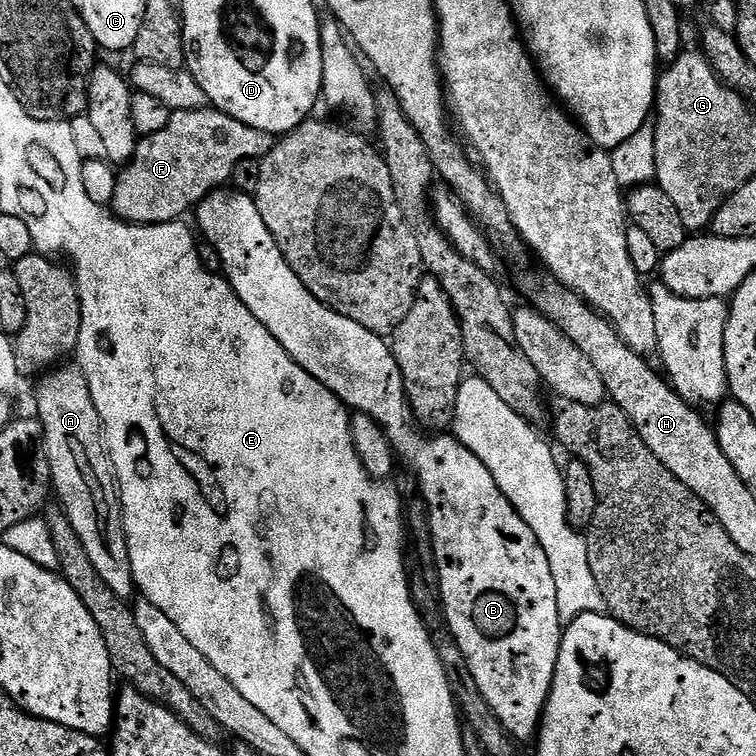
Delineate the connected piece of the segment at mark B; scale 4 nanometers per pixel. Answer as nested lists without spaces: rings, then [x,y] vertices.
[[[231,186],[217,188],[204,201],[196,205],[195,216],[197,224],[195,224],[195,227],[198,232],[198,227],[200,227],[201,233],[199,232],[199,235],[207,243],[212,244],[214,250],[218,250],[218,258],[222,258],[222,275],[234,290],[236,297],[244,303],[246,310],[250,310],[250,314],[254,314],[254,318],[258,318],[258,322],[262,322],[262,326],[266,326],[266,330],[270,330],[270,334],[274,334],[274,338],[278,338],[278,342],[290,354],[290,358],[294,358],[294,362],[298,362],[298,366],[302,366],[302,370],[306,370],[311,376],[318,378],[318,382],[325,384],[341,402],[348,405],[349,409],[356,411],[357,408],[358,411],[373,416],[377,420],[373,421],[379,425],[384,435],[387,436],[388,443],[392,445],[393,453],[398,457],[399,463],[401,460],[416,475],[416,480],[420,483],[420,492],[424,495],[424,504],[428,507],[428,532],[432,535],[432,552],[436,555],[436,576],[440,579],[438,604],[442,609],[445,625],[451,632],[456,645],[462,650],[466,666],[470,670],[482,698],[488,703],[492,713],[504,723],[505,728],[508,729],[508,735],[517,742],[528,739],[531,741],[537,735],[537,725],[540,723],[540,717],[544,715],[544,703],[548,701],[548,692],[552,688],[552,679],[558,662],[558,650],[560,649],[560,637],[562,635],[554,576],[550,570],[550,562],[546,558],[538,538],[534,538],[534,530],[530,530],[530,526],[526,526],[524,519],[517,514],[512,503],[502,494],[502,490],[498,486],[498,482],[494,482],[490,470],[486,470],[484,463],[466,446],[462,446],[455,435],[425,434],[417,427],[414,423],[412,408],[408,405],[408,396],[404,392],[404,379],[389,341],[385,337],[366,330],[366,326],[358,326],[358,322],[338,314],[333,308],[327,308],[321,300],[314,298],[314,294],[310,294],[310,290],[306,290],[306,286],[298,278],[298,274],[294,274],[294,270],[286,262],[274,234],[270,234],[266,222],[262,222],[262,214],[258,210],[255,199],[249,193],[239,192],[238,189]]]

